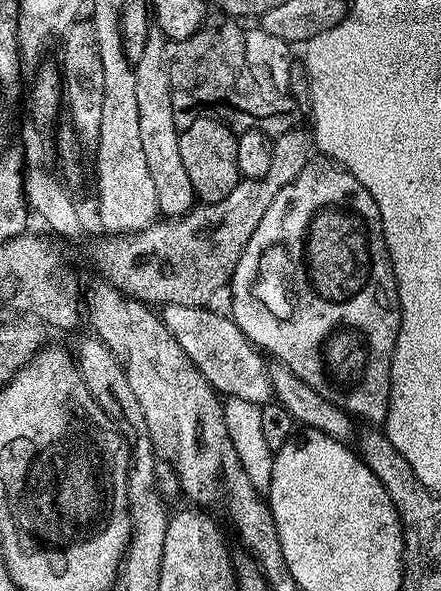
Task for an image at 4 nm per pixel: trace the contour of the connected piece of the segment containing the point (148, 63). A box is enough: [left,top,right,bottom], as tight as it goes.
[132,25,195,217]

